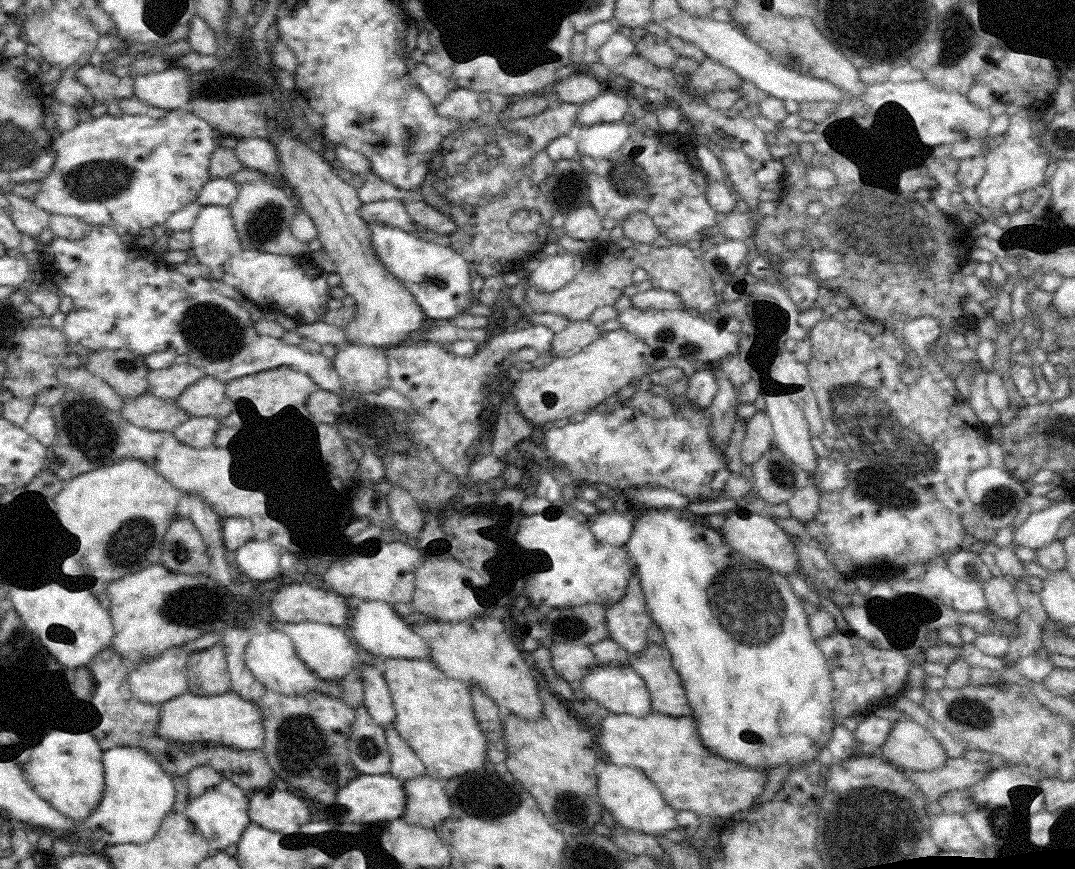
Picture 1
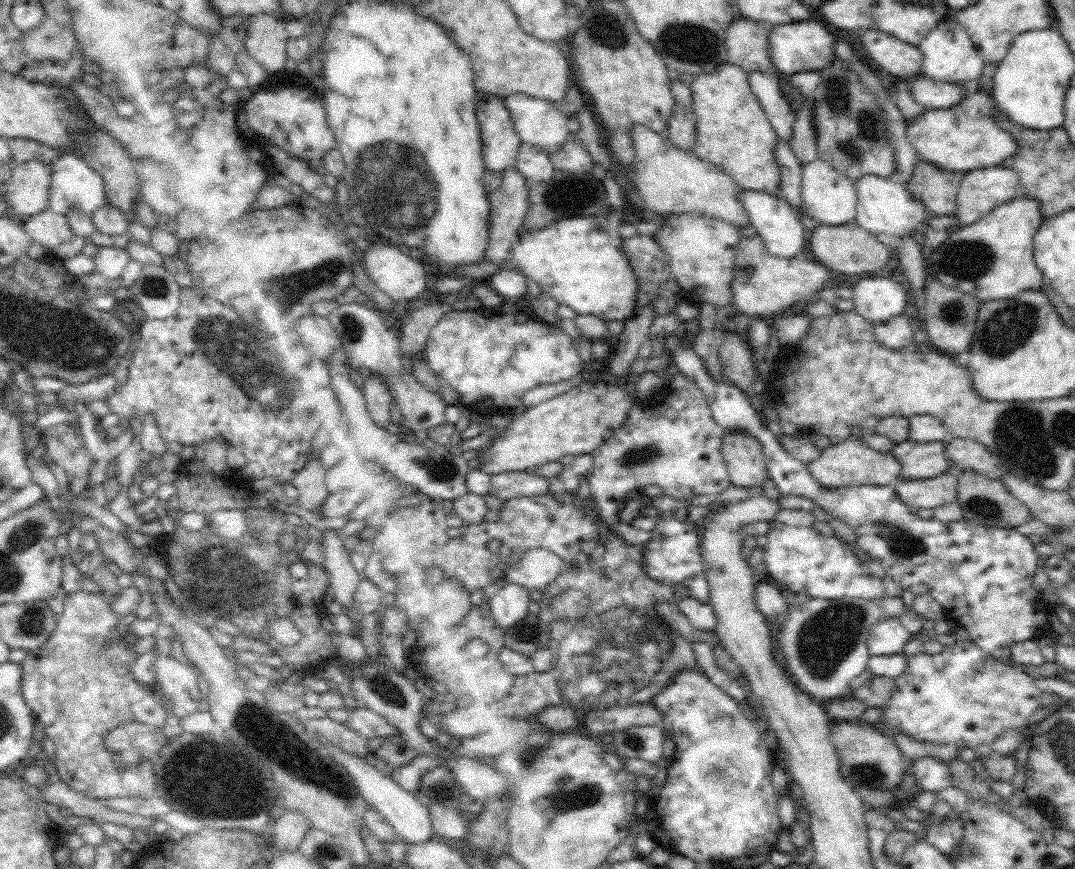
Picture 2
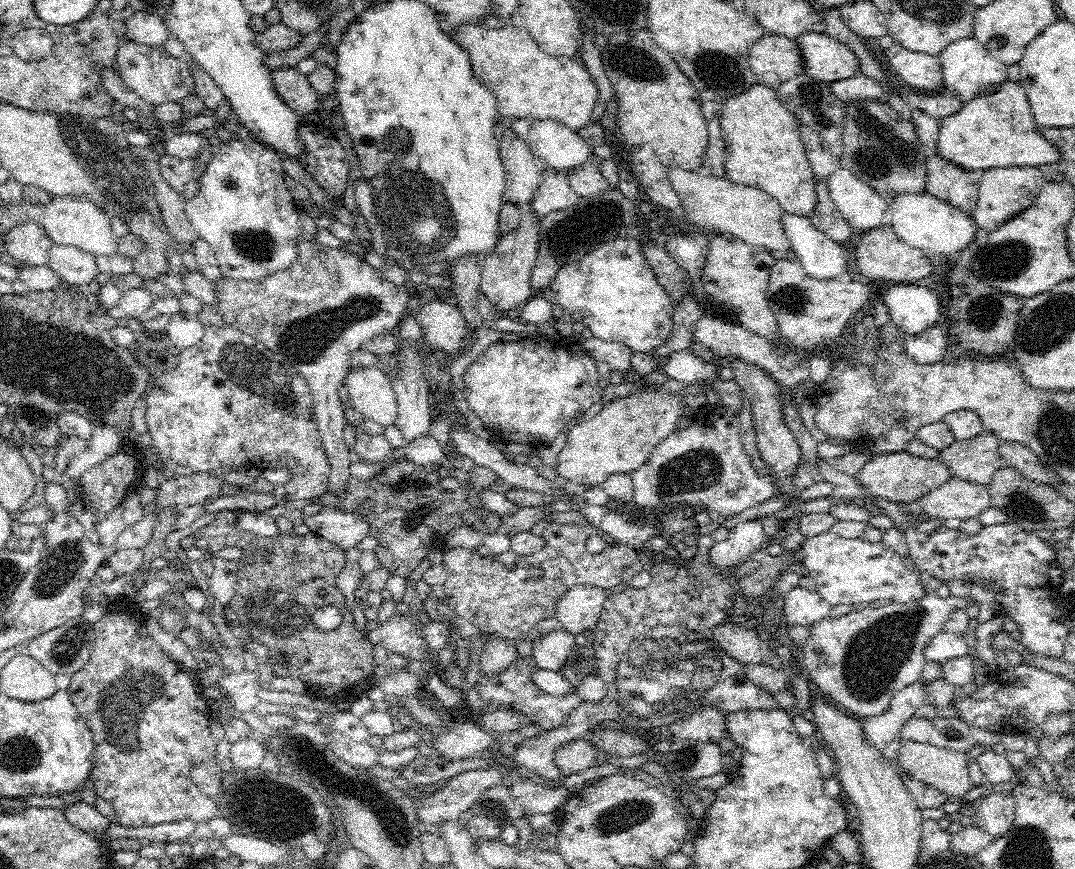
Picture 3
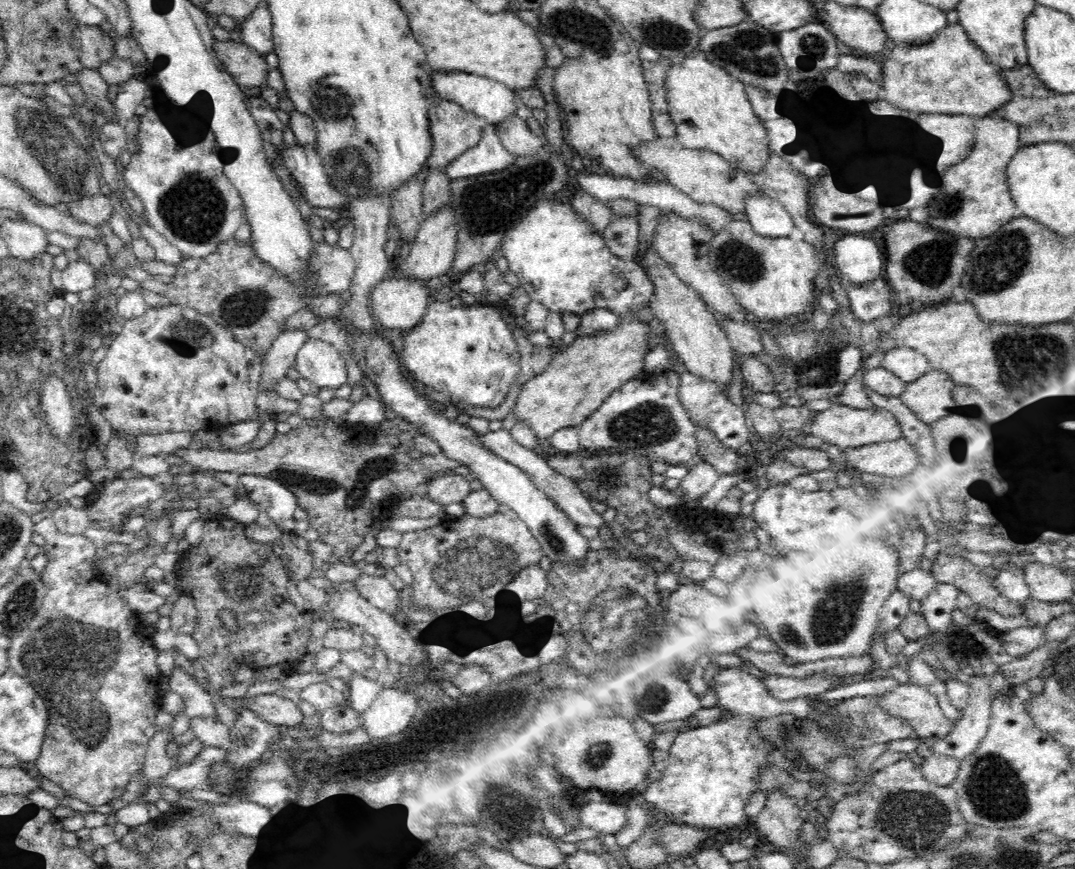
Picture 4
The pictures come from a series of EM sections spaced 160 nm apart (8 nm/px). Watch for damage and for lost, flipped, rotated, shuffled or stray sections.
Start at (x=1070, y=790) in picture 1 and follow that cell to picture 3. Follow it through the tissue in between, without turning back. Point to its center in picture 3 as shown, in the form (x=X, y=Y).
(x=143, y=28)

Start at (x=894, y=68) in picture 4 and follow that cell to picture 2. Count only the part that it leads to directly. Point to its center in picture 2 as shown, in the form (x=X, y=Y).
(x=963, y=139)

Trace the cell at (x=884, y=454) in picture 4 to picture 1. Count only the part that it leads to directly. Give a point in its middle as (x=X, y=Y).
(x=168, y=383)

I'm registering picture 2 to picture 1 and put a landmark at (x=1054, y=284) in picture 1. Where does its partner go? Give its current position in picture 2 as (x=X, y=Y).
(x=62, y=494)

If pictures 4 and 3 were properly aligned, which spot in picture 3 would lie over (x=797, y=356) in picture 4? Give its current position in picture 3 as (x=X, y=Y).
(x=856, y=401)

